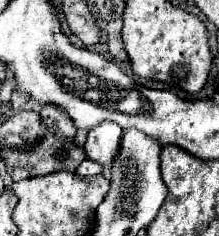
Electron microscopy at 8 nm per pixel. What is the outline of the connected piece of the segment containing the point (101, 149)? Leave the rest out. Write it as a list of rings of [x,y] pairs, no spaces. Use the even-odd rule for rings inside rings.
[[[105,120],[97,124],[97,128],[91,128],[85,142],[85,152],[89,160],[95,160],[103,166],[109,166],[119,150],[121,140],[121,126],[113,124],[111,120]]]

